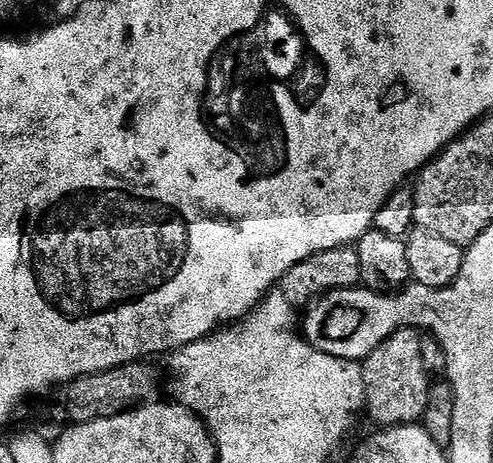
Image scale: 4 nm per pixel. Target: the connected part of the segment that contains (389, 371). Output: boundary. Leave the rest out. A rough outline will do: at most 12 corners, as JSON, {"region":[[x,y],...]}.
{"region":[[412,329],[363,360],[366,414],[423,420],[430,377]]}

